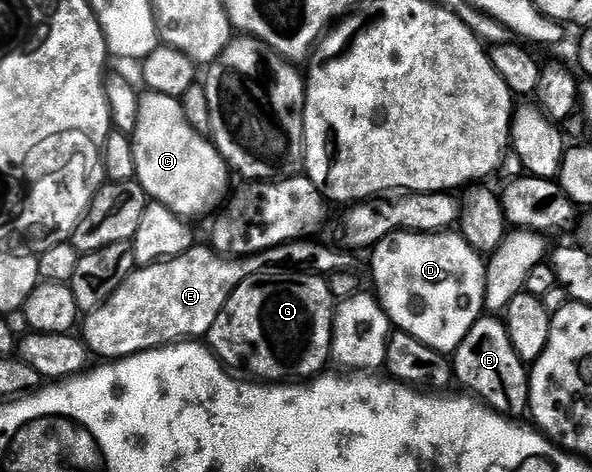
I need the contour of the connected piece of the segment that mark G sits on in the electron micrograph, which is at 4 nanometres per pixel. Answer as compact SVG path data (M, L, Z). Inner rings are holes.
M265 272L254 278L247 278L226 300L218 320L206 336L207 345L225 367L241 366L249 370L256 380L267 380L280 384L285 380L311 380L325 369L332 358L332 316L334 299L328 287L327 277L319 274L292 274Z

